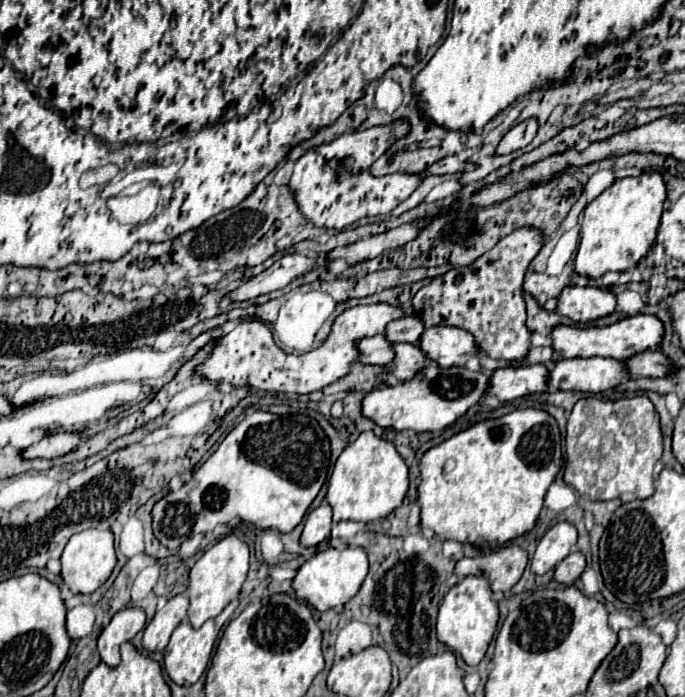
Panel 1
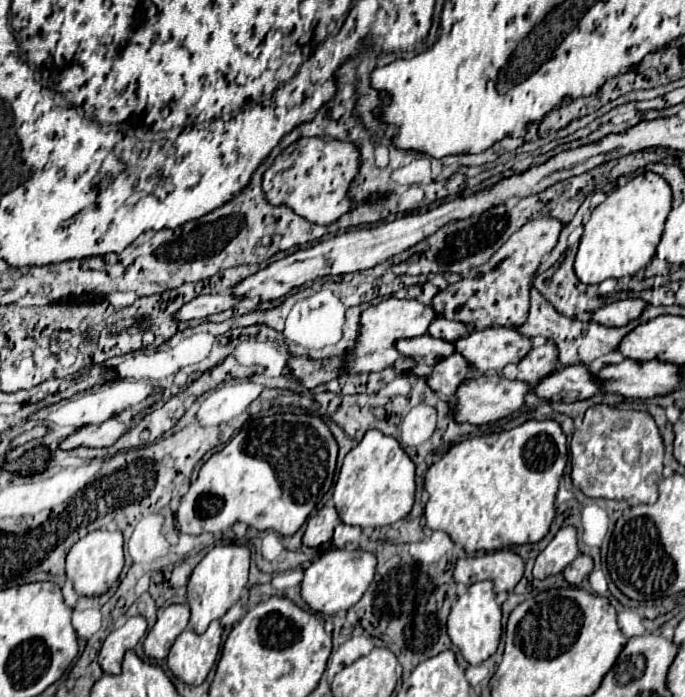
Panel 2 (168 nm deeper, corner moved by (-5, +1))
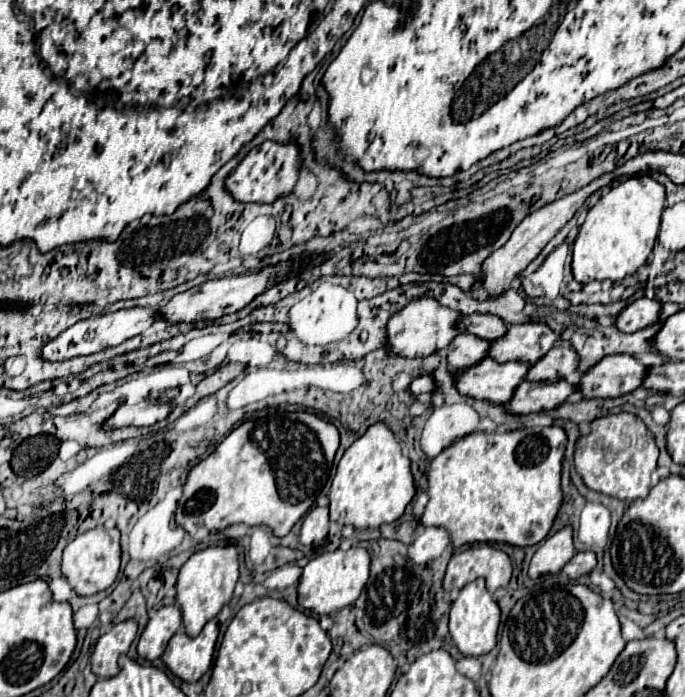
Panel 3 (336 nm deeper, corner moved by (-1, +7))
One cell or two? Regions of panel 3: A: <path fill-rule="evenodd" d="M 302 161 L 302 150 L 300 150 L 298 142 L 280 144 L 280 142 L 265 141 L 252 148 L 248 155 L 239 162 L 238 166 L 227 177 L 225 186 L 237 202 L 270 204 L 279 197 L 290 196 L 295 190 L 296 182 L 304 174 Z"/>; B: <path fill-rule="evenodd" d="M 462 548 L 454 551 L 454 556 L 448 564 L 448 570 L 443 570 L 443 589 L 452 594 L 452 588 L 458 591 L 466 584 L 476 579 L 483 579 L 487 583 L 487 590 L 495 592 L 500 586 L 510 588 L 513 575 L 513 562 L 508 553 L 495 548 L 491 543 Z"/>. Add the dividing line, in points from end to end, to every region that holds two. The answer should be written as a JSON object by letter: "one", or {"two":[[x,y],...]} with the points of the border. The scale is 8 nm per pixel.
{"A":"one","B":"one"}

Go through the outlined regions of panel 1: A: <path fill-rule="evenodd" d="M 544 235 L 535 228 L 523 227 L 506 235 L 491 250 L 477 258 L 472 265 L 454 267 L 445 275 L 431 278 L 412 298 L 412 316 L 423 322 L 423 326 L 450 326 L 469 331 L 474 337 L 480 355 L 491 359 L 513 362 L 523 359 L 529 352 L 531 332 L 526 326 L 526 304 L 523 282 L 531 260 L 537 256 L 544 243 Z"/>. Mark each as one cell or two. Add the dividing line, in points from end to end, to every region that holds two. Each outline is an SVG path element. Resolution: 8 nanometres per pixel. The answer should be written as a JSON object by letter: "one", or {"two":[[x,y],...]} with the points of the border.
{"A":"one"}

